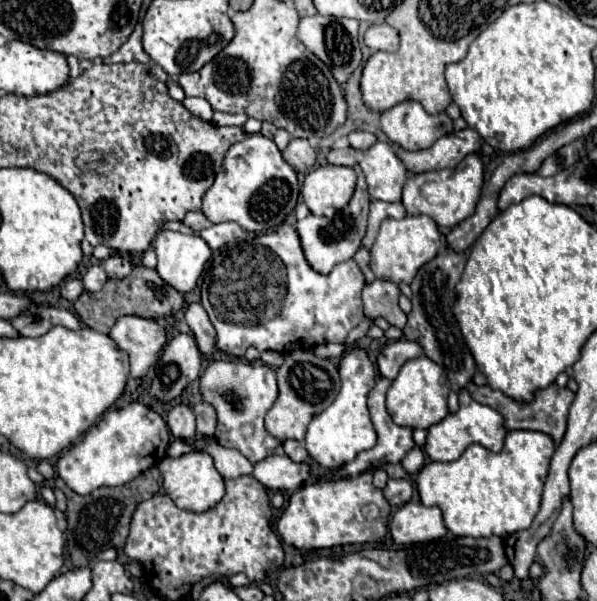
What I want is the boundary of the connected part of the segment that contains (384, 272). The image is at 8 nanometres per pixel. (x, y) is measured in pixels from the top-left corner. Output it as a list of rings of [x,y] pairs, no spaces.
[[[419,214],[419,216],[405,216],[401,220],[385,220],[371,248],[371,270],[379,280],[387,280],[393,284],[401,282],[411,284],[417,270],[425,262],[433,260],[441,248],[443,248],[443,234],[439,232],[433,218]]]

